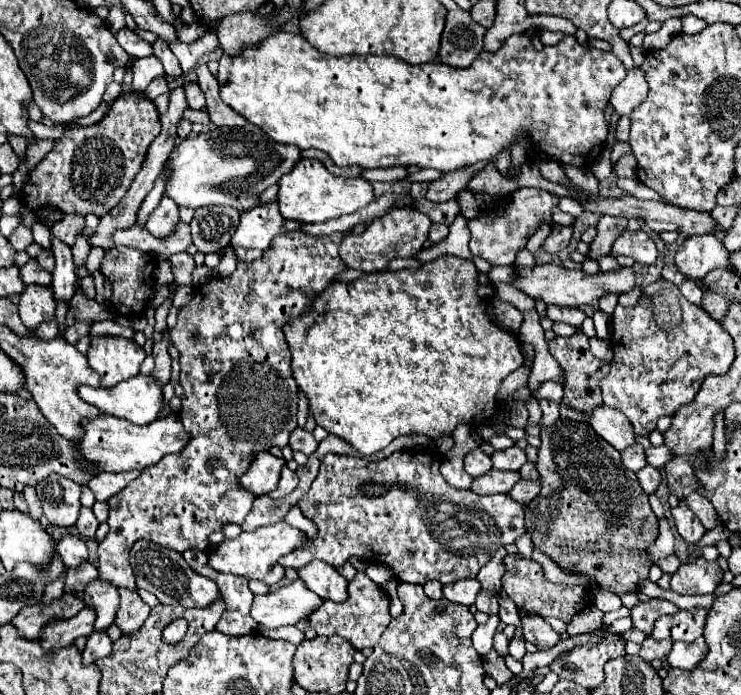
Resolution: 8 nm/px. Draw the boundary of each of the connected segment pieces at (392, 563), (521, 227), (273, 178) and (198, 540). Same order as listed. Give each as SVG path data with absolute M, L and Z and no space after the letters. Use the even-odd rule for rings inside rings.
M416 450L394 452L390 458L380 462L328 454L322 460L320 472L310 490L300 498L302 512L318 524L318 538L308 540L306 546L282 556L282 566L300 570L312 560L342 566L350 556L358 556L370 564L390 566L400 582L424 584L426 580L438 580L448 584L462 578L474 578L500 546L512 544L526 532L524 504L514 502L508 494L478 496L468 490L456 490L446 484L444 476L438 472L438 466L438 458Z
M518 188L510 196L510 206L480 212L480 216L468 220L470 228L470 252L478 258L488 260L494 266L514 264L516 254L526 246L530 236L542 226L552 224L552 210L558 206L559 197L538 188Z
M250 122L240 128L212 126L208 132L186 138L172 150L168 166L164 170L168 172L164 194L168 194L178 206L186 208L220 204L246 212L258 206L260 194L276 184L282 174L290 172L290 168L298 160L298 146L282 146Z
M292 230L292 232L286 232L286 234L278 234L270 248L254 262L238 262L236 270L230 274L230 276L214 276L210 278L210 282L202 284L202 286L196 286L194 288L194 298L182 306L178 310L178 322L176 326L170 330L170 338L174 342L174 346L180 350L180 366L182 366L182 372L180 372L180 384L184 386L184 398L182 398L182 412L178 414L182 418L182 424L188 432L194 434L194 438L190 440L190 446L186 446L186 450L182 450L182 454L170 454L166 458L162 458L162 462L142 470L142 474L132 480L126 488L122 488L118 494L114 494L110 500L108 500L108 506L110 506L110 516L108 516L108 526L110 526L110 532L108 536L100 542L98 546L98 570L100 570L100 580L102 582L108 582L112 584L114 588L128 588L128 590L136 590L136 578L134 578L134 572L130 568L130 548L136 540L150 540L150 542L156 542L160 546L166 546L166 548L172 548L176 552L186 552L186 550L206 550L208 548L208 536L212 532L220 532L226 524L234 522L234 524L242 524L246 514L252 510L252 502L256 500L256 496L252 492L248 492L242 484L240 484L240 476L250 468L250 462L254 458L254 454L258 454L260 450L268 450L272 446L280 446L284 448L288 444L288 438L292 434L292 430L298 426L296 422L296 408L298 408L298 384L294 382L294 376L292 376L292 354L290 354L290 348L288 348L288 342L284 338L284 326L290 324L294 318L300 318L304 314L308 314L312 310L312 302L318 298L318 294L322 290L326 290L330 284L338 282L338 274L346 272L346 264L342 262L340 254L338 254L338 246L342 244L344 240L344 234L328 234L328 236L310 236L302 230ZM198 332L198 340L192 340L192 334Z

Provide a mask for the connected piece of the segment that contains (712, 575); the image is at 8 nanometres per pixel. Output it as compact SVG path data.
M698 558L682 564L670 580L670 588L678 594L712 594L722 582L722 570L718 562Z

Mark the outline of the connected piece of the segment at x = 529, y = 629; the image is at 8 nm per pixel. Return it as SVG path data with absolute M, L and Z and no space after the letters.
M520 610L520 616L522 616L524 638L528 642L532 642L534 646L538 646L538 650L550 650L552 644L558 644L560 642L560 634L556 634L544 622L544 618L540 618L536 614L526 614L524 610Z

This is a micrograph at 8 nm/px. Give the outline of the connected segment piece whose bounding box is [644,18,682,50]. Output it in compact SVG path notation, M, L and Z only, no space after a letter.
M668 18L662 28L654 34L646 34L644 38L644 48L646 50L656 50L666 46L674 36L678 36L682 32L682 18Z

